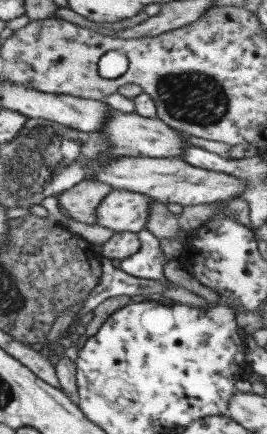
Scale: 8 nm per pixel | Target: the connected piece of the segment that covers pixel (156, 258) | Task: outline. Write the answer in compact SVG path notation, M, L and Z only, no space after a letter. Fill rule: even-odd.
M147 228L137 233L140 250L121 261L121 269L136 278L161 280L164 278L164 264L169 260L160 249L159 238L152 235Z

